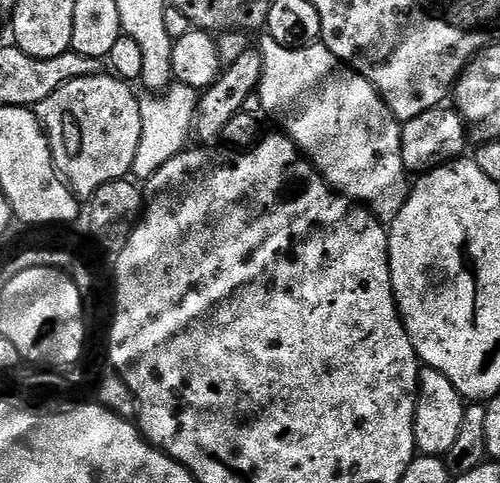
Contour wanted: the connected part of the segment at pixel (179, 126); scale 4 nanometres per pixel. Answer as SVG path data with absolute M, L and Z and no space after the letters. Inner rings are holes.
M175 82L167 85L159 94L140 96L142 138L138 142L138 154L134 154L134 166L131 170L131 175L137 181L146 182L166 162L170 162L170 158L185 151L186 145L189 143L189 141L187 142L188 135L191 137L194 132L193 120L196 117L197 99L197 89Z

